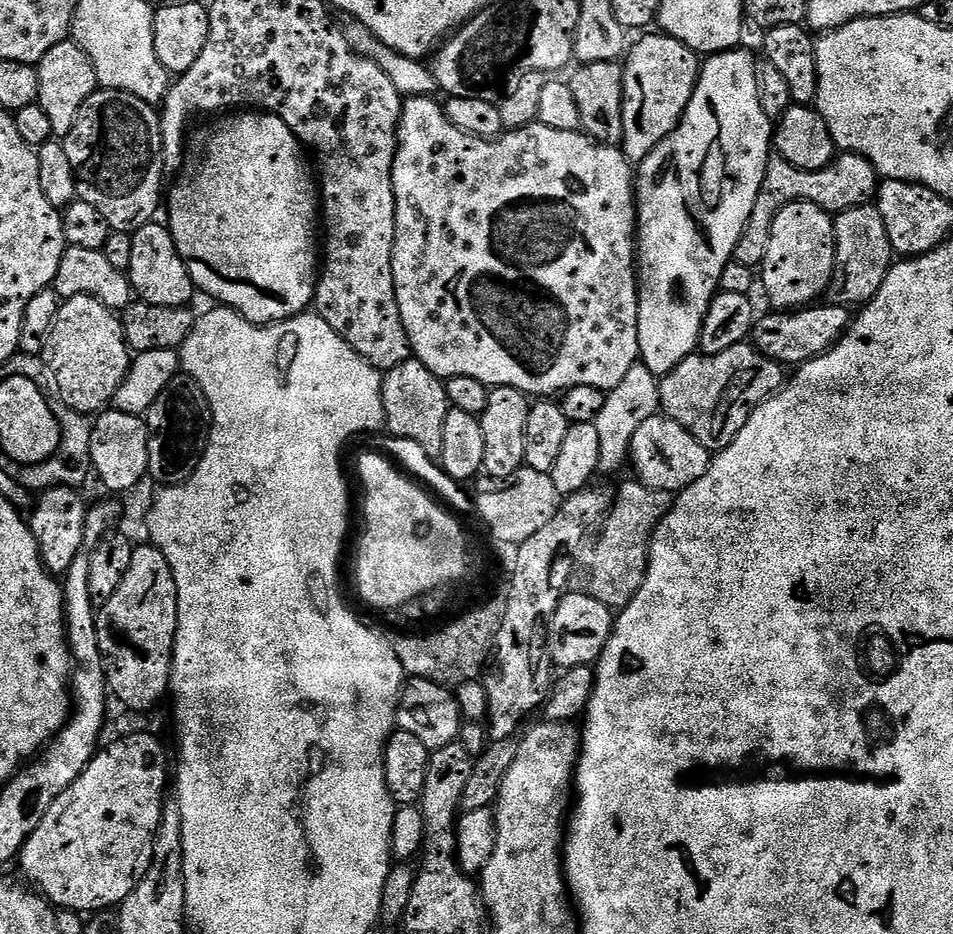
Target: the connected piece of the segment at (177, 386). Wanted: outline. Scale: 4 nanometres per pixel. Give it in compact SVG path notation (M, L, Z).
M187 374L175 376L158 394L154 406L146 413L148 426L148 476L157 480L157 485L185 484L198 470L208 439L212 433L212 407L198 382Z

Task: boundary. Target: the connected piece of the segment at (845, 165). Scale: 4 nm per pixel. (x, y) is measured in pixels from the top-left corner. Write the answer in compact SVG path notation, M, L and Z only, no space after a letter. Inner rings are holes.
M845 152L837 155L831 164L822 170L802 170L779 154L768 157L766 178L762 182L762 190L758 190L758 202L754 202L754 210L750 210L750 218L742 230L742 238L736 247L735 259L742 266L759 269L766 258L766 246L770 246L770 230L774 226L774 218L787 204L796 204L805 200L807 204L816 204L822 211L829 214L839 214L854 206L869 203L875 197L877 188L882 183L882 177L876 167L857 152Z

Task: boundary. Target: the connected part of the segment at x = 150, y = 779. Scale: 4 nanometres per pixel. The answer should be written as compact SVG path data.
M143 732L133 736L120 736L109 748L101 747L86 766L86 770L82 770L80 777L66 790L62 790L62 794L58 794L58 798L54 798L54 806L50 806L50 810L46 810L46 818L42 818L42 822L38 822L38 830L34 830L34 834L30 834L30 838L26 838L26 842L20 847L18 865L20 864L21 870L24 871L25 877L23 876L23 879L29 885L39 889L44 899L57 909L69 908L81 914L99 914L105 910L115 909L123 904L126 897L138 886L138 882L142 882L142 878L146 878L146 874L154 862L154 848L160 823L164 817L166 803L164 795L167 792L169 795L170 764L168 768L168 752L156 734Z

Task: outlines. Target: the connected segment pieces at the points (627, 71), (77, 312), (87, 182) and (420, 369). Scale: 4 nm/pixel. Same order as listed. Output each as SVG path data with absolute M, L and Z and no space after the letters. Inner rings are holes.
M652 34L641 35L644 37L633 48L631 45L627 49L623 61L622 151L632 162L647 158L680 125L702 67L701 57L691 52L682 42L663 34L648 35Z
M75 296L61 303L58 318L54 318L54 330L50 330L46 363L53 371L54 382L58 382L59 395L74 411L81 414L99 414L105 411L115 401L118 388L122 386L133 359L133 353L124 337L121 317L111 308L89 296Z
M100 88L90 94L86 102L82 102L82 110L78 110L74 130L63 137L62 143L66 158L70 158L70 166L74 166L77 197L96 207L102 213L102 218L106 218L112 231L131 234L157 219L156 211L159 208L161 211L162 208L166 173L160 113L153 105L142 102L142 98L134 98L134 94L126 94L113 88Z
M418 359L402 362L382 376L382 398L384 399L384 422L387 431L392 431L400 440L417 444L432 462L439 461L442 454L442 430L446 430L446 414L449 410L445 381L426 370Z

